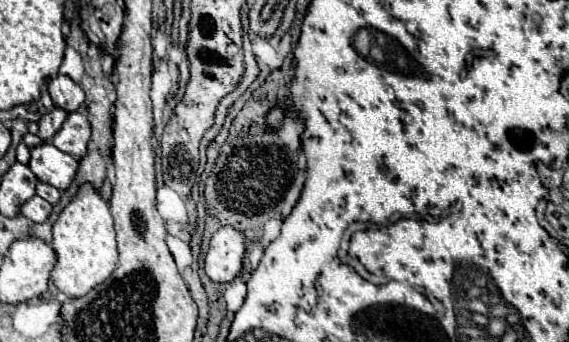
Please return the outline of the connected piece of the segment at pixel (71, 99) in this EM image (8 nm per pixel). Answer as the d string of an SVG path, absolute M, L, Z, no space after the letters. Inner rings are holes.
M62 74L54 76L48 82L48 90L54 100L54 106L66 112L76 112L84 102L84 90L70 76L62 76Z

